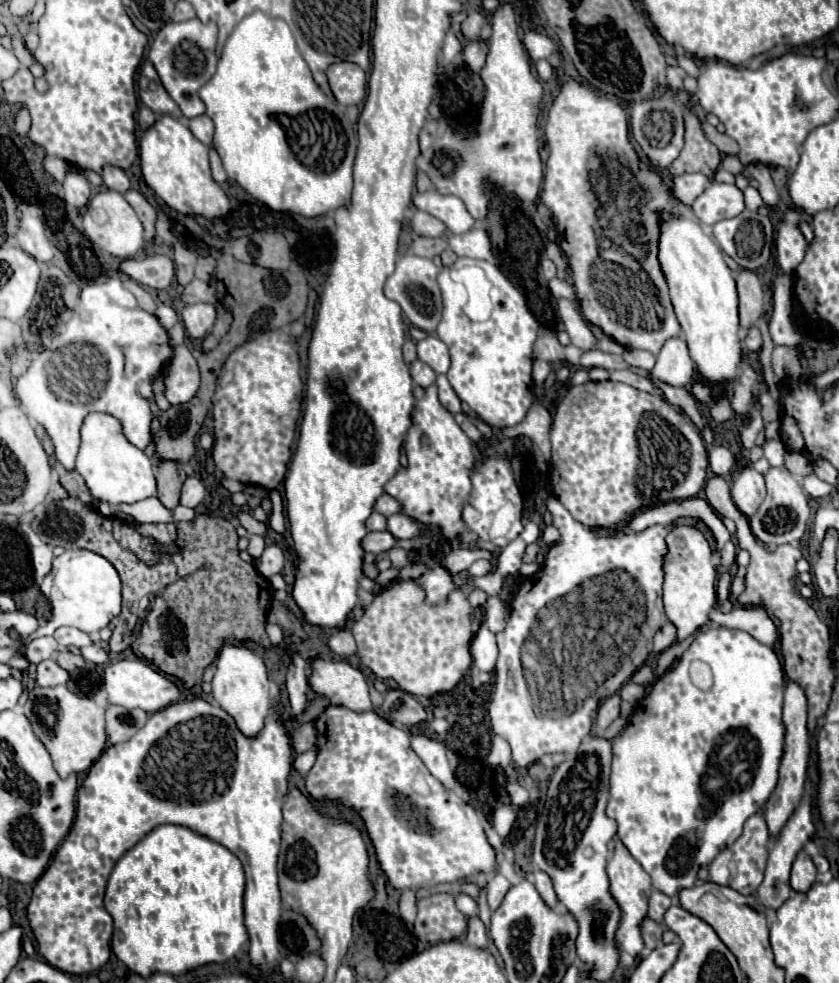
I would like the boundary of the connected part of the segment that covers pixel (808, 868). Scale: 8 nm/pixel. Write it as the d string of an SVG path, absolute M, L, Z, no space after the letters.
M800 851L792 865L790 887L794 891L808 891L808 887L812 887L814 881L816 881L816 867L814 867L812 859L804 851Z

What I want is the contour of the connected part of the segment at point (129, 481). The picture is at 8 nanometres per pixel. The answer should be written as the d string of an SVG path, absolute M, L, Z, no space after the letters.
M90 413L82 425L82 445L78 451L76 471L84 477L90 493L110 505L136 503L156 495L156 479L152 461L144 451L126 441L120 431L120 423L106 413Z

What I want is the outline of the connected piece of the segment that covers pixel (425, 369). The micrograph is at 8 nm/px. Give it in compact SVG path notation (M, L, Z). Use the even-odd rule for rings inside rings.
M414 361L412 365L410 365L410 375L412 375L412 381L416 383L416 385L420 385L420 387L430 387L434 381L436 381L436 373L426 365L426 363L422 363L422 361Z

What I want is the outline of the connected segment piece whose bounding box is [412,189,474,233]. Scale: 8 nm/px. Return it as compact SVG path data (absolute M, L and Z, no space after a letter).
M436 189L416 191L412 203L416 209L428 211L436 219L440 219L452 233L468 231L474 225L474 219L464 207L464 201L456 195L440 195Z

